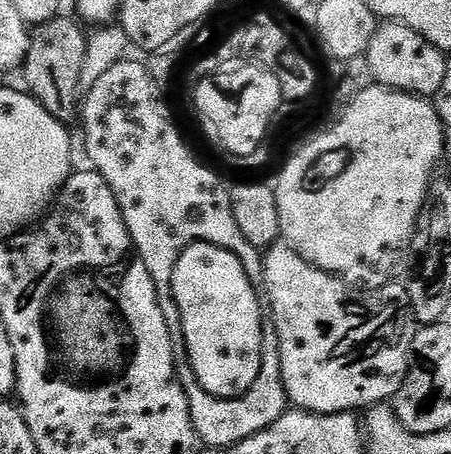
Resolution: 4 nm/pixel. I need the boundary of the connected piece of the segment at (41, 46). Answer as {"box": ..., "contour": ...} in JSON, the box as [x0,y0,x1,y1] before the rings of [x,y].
{"box":[24,17,88,125],"contour":[[[59,17],[41,24],[30,36],[30,48],[24,64],[25,90],[33,95],[36,101],[40,101],[40,105],[44,105],[44,109],[48,109],[52,117],[67,125],[73,124],[73,119],[75,122],[80,115],[80,84],[88,38],[87,32],[82,32],[77,27],[79,24],[71,19]]]}

